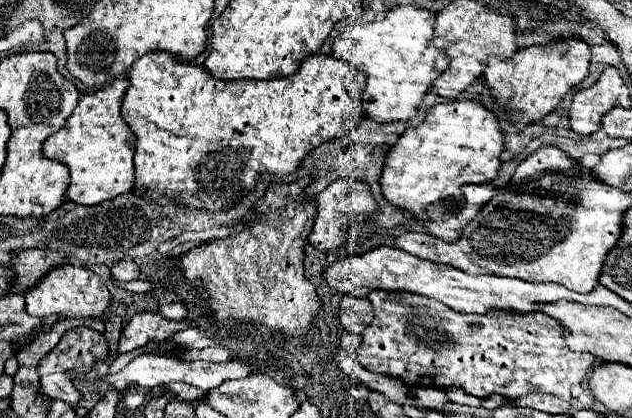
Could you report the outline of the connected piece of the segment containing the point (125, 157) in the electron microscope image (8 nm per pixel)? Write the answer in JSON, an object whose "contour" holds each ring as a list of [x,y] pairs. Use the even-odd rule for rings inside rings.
{"contour":[[[115,79],[103,89],[83,95],[67,123],[43,143],[43,153],[49,159],[61,161],[69,167],[71,183],[67,197],[75,203],[95,205],[133,191],[135,187],[135,137],[131,137],[131,129],[127,129],[127,123],[121,119],[121,105],[127,87],[129,79]]]}

